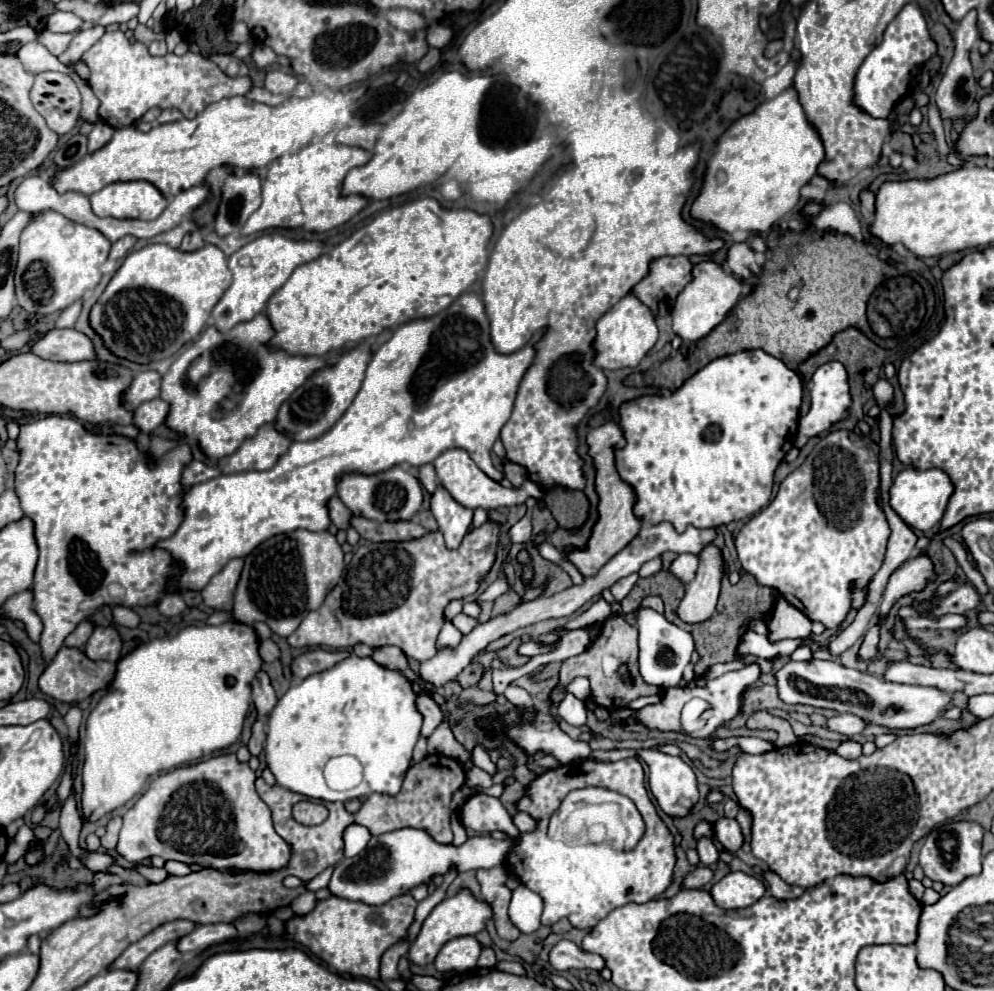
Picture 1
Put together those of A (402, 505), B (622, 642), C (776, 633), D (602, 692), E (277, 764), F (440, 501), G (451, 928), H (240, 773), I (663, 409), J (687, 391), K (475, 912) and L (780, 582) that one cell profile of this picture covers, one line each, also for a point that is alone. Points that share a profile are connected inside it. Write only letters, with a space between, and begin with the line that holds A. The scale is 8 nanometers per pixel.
A
B D
C
E
F
G K
H
I J
L

